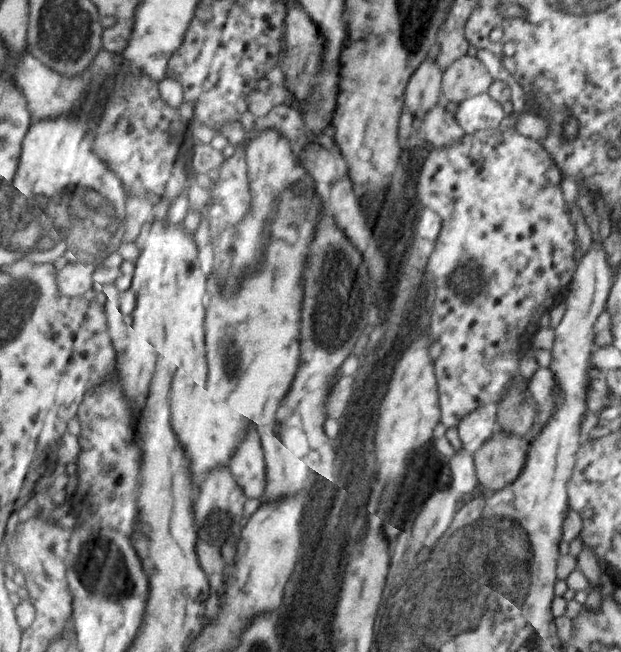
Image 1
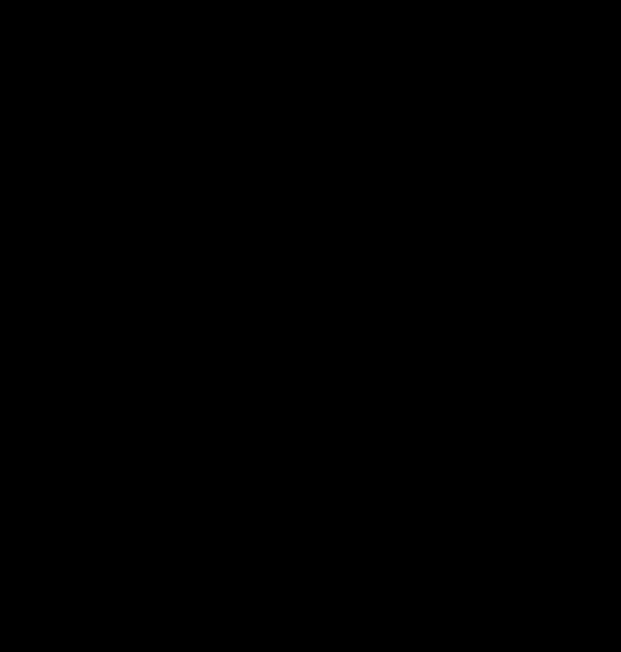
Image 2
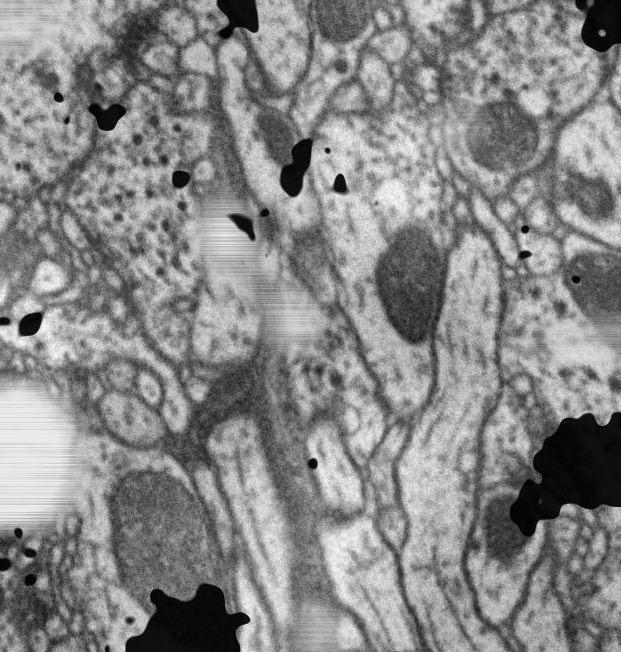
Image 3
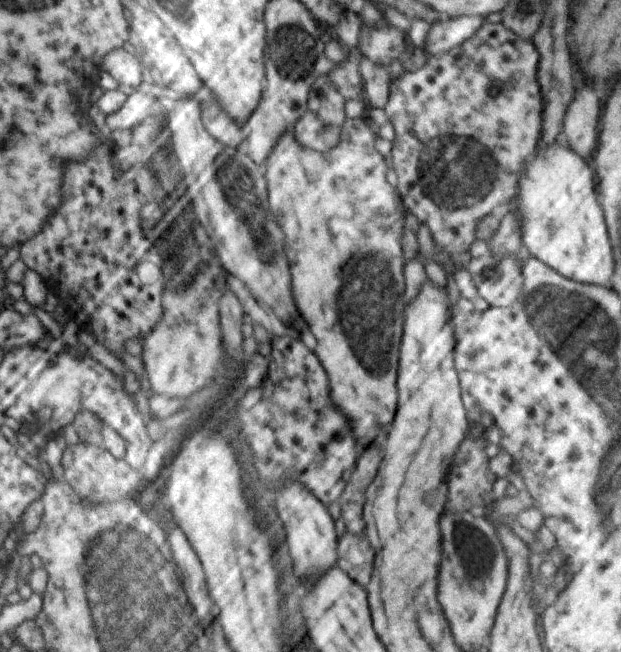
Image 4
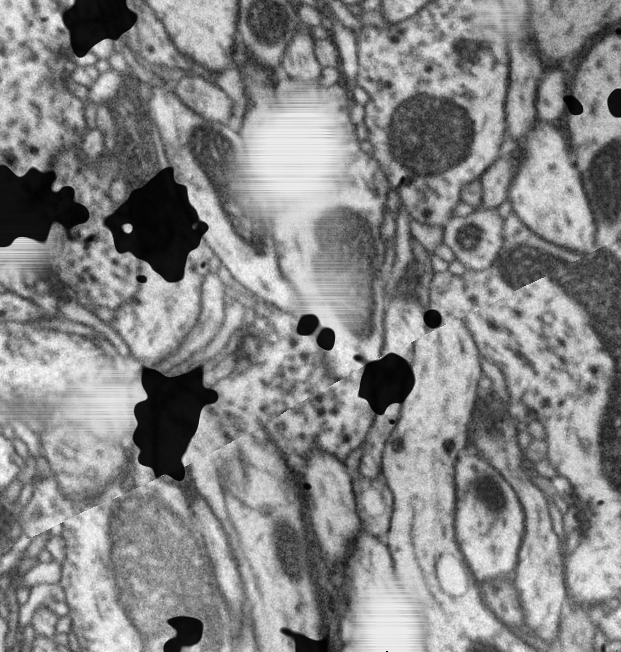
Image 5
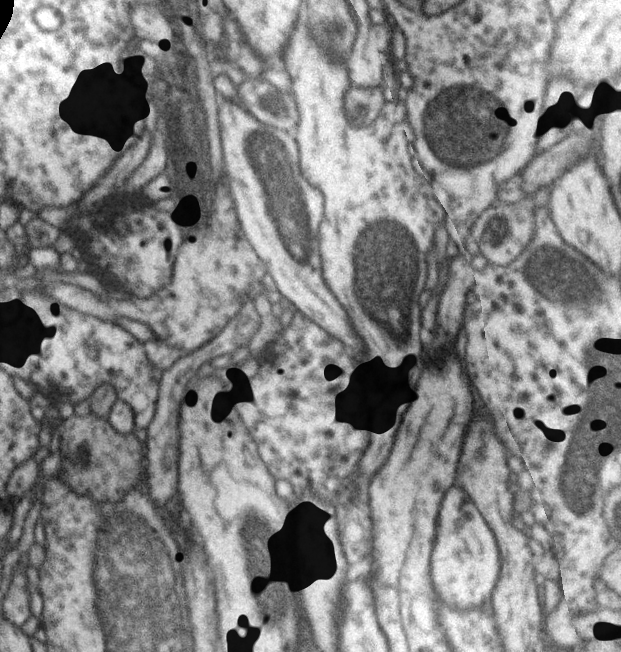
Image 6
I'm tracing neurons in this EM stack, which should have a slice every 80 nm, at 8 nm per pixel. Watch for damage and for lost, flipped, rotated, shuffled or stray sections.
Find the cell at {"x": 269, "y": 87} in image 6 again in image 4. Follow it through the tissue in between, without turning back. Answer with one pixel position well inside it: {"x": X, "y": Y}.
{"x": 216, "y": 120}

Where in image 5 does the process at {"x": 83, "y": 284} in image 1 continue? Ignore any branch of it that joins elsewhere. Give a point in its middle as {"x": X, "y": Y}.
{"x": 476, "y": 240}

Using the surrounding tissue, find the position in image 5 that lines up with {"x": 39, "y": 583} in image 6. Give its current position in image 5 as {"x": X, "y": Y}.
{"x": 67, "y": 586}

